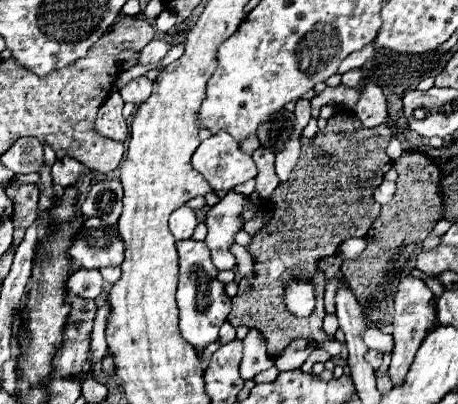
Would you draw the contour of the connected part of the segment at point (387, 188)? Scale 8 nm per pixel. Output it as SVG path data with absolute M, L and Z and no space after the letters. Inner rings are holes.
M383 181L383 184L374 190L373 199L380 205L385 205L392 200L396 191L396 184L392 181Z

